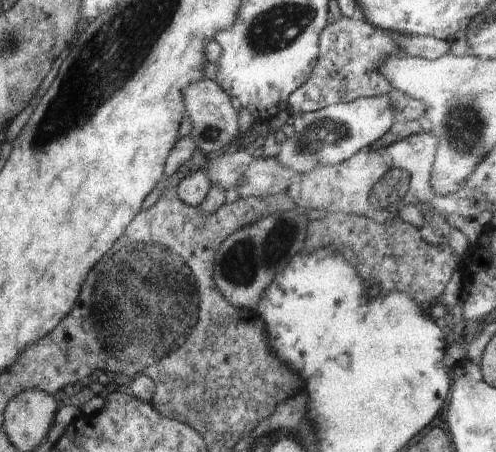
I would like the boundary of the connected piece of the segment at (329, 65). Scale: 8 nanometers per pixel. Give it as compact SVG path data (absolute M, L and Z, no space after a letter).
M364 16L353 19L341 17L335 24L328 24L321 34L321 62L317 63L317 74L301 85L301 90L293 94L290 108L297 113L308 113L337 103L349 103L359 97L376 97L395 91L393 82L386 79L381 70L386 61L397 57L400 48L393 34L374 27Z

